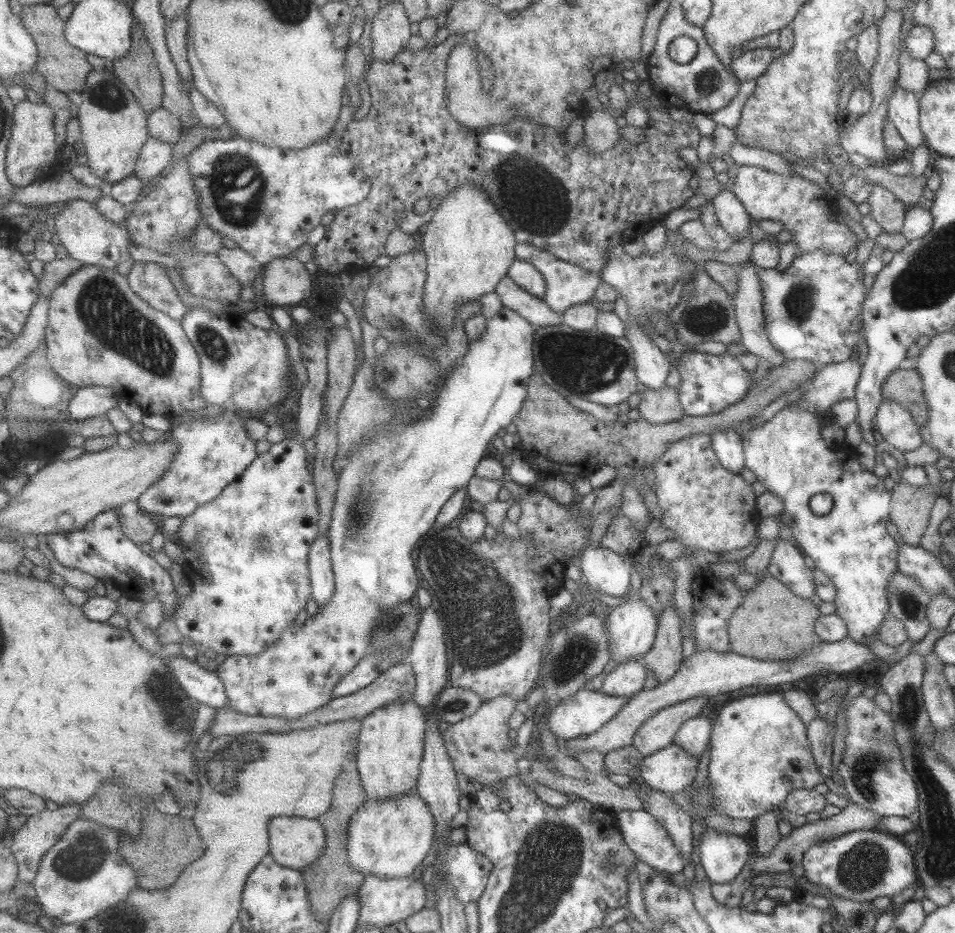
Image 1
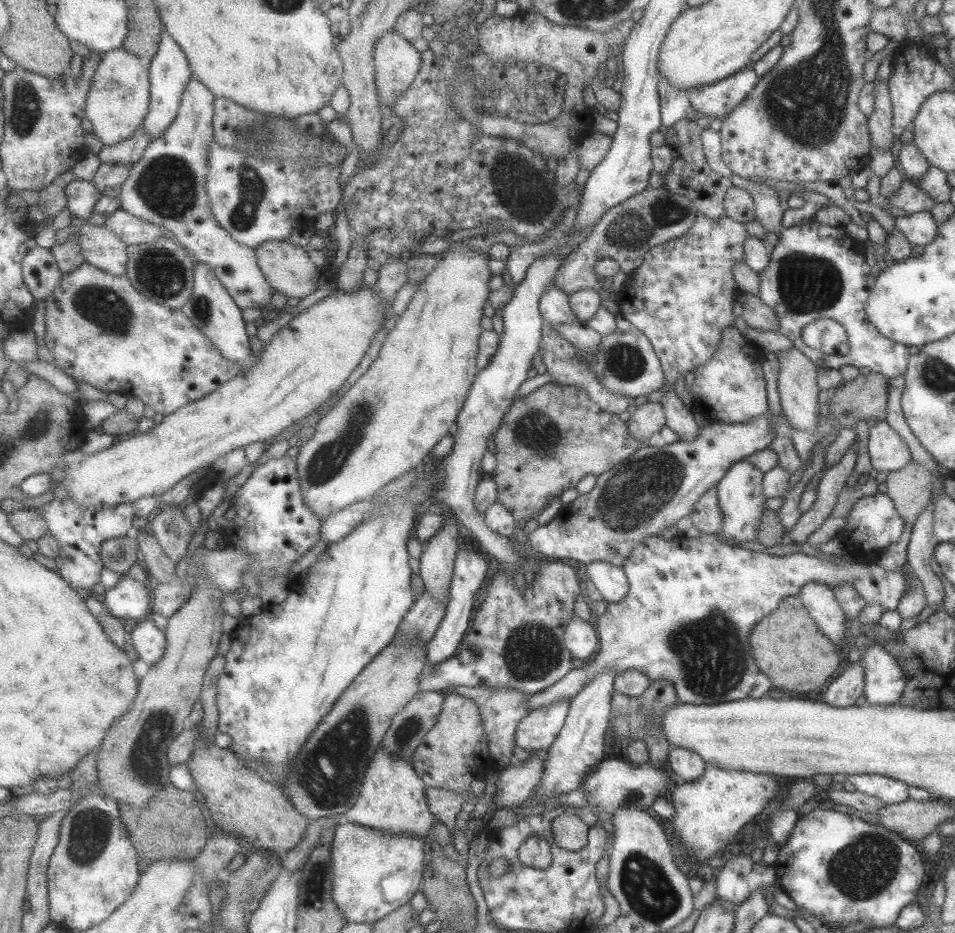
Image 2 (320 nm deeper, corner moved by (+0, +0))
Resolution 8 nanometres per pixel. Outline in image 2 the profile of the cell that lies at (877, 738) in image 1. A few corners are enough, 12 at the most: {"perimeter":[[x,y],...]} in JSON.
{"perimeter":[[874,774],[847,775],[855,790],[886,805],[907,798],[908,784]]}

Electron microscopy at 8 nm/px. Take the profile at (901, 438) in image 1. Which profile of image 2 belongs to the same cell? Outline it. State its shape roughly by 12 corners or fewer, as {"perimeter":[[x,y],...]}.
{"perimeter":[[884,421],[868,430],[867,452],[877,472],[899,470],[912,459]]}

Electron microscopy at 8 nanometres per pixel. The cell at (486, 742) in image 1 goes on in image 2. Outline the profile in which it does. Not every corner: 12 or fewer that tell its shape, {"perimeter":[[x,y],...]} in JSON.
{"perimeter":[[445,691],[409,761],[427,787],[465,794],[497,766],[477,703]]}

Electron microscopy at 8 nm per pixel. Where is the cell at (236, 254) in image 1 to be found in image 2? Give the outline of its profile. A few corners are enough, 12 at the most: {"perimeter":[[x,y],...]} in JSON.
{"perimeter":[[193,77],[177,118],[119,189],[239,308],[274,290],[206,193],[215,94]]}

